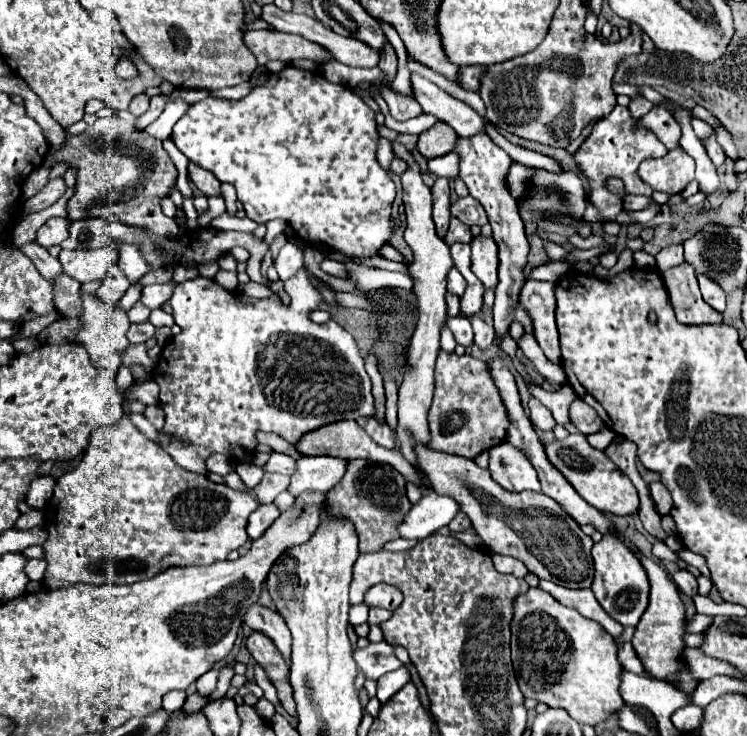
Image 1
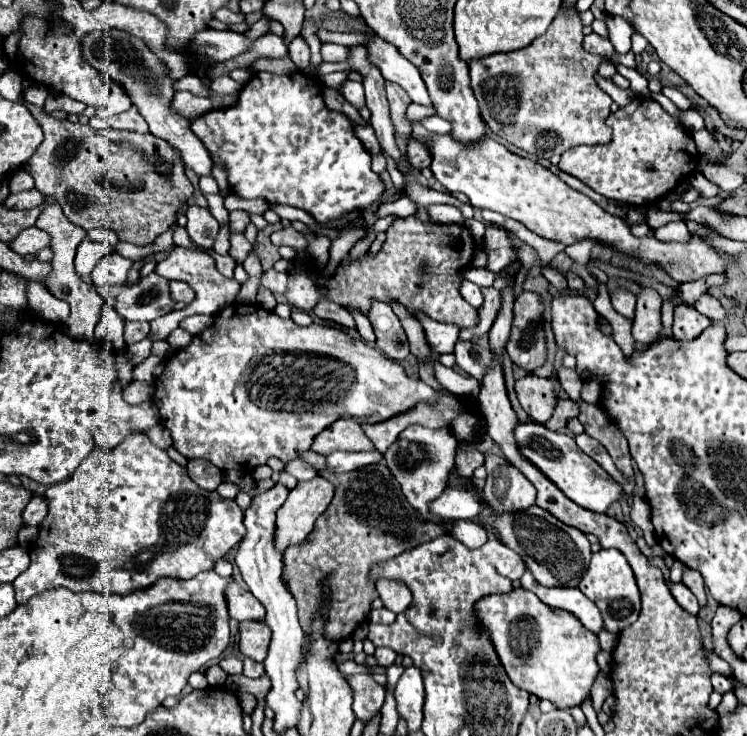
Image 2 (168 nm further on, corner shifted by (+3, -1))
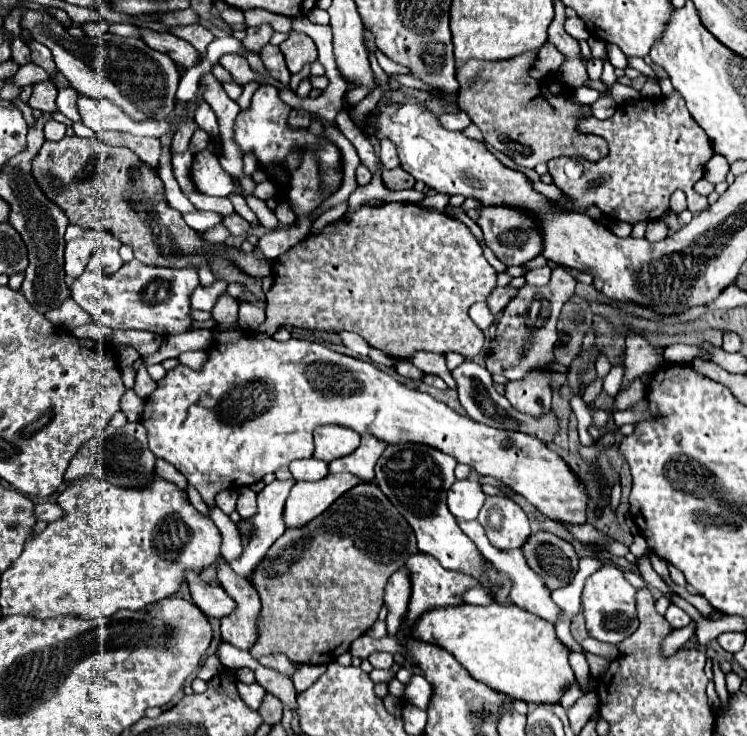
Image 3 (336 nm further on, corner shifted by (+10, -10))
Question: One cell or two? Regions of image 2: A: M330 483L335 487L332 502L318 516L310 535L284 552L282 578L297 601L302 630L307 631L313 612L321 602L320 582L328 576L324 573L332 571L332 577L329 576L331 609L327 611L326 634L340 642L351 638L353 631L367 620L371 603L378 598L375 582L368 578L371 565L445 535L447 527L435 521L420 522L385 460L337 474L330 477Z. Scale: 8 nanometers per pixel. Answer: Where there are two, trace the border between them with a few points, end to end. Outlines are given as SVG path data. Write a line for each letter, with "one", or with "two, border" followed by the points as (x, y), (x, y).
A: one

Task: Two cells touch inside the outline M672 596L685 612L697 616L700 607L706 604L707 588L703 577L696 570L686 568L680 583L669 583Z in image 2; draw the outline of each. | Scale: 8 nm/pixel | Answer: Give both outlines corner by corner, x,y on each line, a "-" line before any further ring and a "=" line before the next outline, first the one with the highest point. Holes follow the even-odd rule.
686,568
685,571
683,571
682,583
694,593
701,607
706,604
708,592
703,577
698,571
=
680,581
680,583
669,583
669,589
681,609
691,613
691,615
697,616
701,606
689,587
686,587
686,585

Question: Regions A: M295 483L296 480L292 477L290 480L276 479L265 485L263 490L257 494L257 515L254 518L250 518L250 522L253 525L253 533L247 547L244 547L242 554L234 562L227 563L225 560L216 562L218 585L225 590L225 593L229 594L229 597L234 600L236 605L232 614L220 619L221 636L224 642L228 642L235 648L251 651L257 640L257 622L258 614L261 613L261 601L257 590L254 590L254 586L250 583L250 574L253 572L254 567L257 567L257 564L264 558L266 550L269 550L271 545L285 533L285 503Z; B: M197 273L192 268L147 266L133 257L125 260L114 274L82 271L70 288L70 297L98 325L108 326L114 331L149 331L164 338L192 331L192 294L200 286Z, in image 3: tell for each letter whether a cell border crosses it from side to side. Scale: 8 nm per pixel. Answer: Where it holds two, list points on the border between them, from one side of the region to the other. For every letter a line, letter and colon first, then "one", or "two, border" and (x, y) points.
A: two, border (230, 563), (230, 567), (235, 572), (249, 580)
B: one

